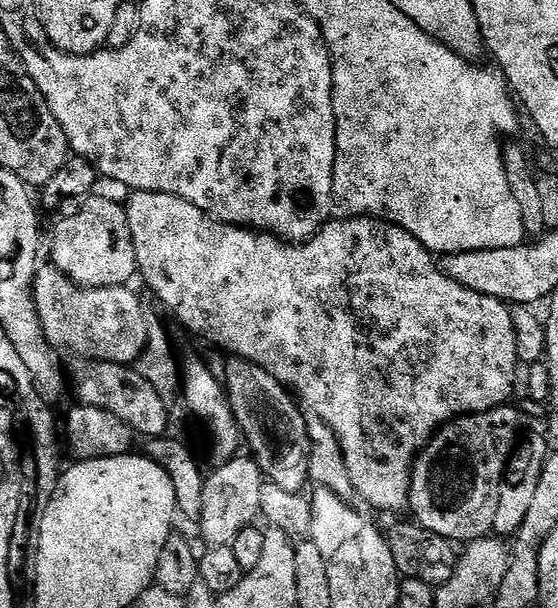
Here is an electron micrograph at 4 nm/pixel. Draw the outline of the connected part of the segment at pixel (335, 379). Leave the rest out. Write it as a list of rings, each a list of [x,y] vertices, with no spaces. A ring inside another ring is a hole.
[[[135,191],[124,204],[125,219],[129,223],[131,241],[135,245],[135,257],[140,278],[145,278],[153,295],[189,331],[210,339],[217,347],[230,351],[230,356],[246,359],[259,365],[275,381],[279,381],[299,400],[300,406],[316,418],[322,419],[333,430],[341,451],[345,454],[345,464],[354,492],[362,495],[373,507],[381,511],[397,511],[409,502],[409,482],[413,472],[413,461],[422,447],[433,438],[438,427],[443,427],[452,419],[463,415],[474,415],[480,411],[490,411],[506,406],[513,395],[517,383],[517,346],[515,345],[515,325],[511,321],[510,304],[500,303],[495,297],[463,289],[451,277],[441,272],[438,260],[432,251],[415,241],[407,229],[386,219],[330,218],[304,243],[287,243],[275,235],[266,235],[248,227],[236,227],[233,223],[221,223],[203,209],[191,205],[167,193]]]

